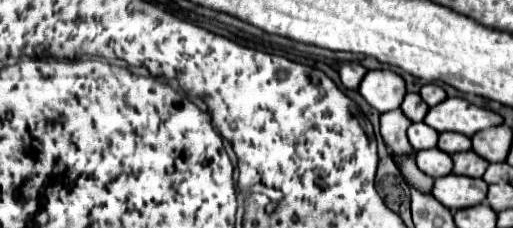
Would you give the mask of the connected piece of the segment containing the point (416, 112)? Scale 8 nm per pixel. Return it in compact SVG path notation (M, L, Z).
M406 93L400 109L402 109L402 113L404 113L410 121L414 121L414 123L422 121L424 115L428 113L428 105L420 99L418 93Z

